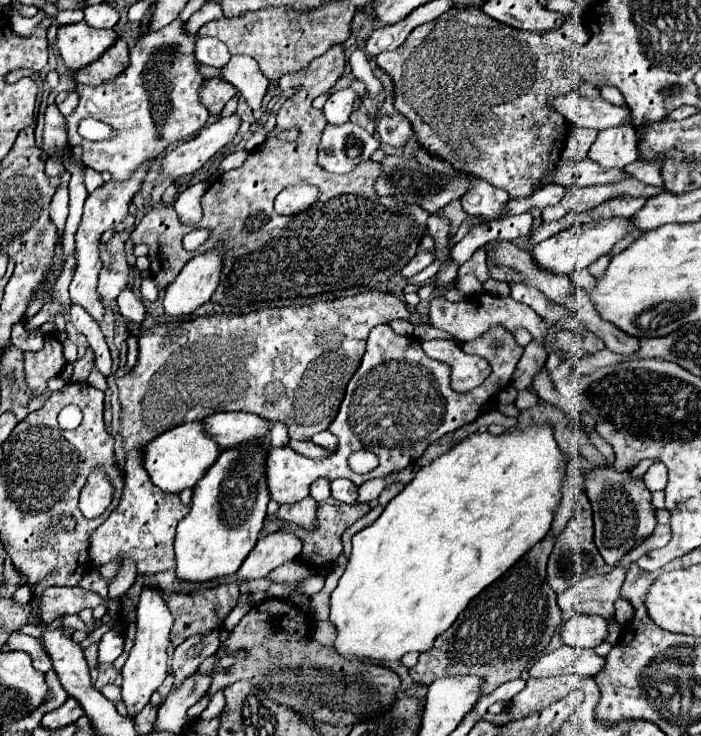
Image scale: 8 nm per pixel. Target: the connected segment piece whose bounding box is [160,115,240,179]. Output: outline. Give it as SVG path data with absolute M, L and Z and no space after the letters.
M230 115L200 129L196 137L180 143L178 147L174 147L164 155L160 173L170 179L194 175L220 147L224 147L234 139L238 127L240 119L236 115Z

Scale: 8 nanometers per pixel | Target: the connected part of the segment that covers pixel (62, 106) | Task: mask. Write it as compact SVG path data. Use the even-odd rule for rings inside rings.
M72 89L72 91L68 91L68 97L62 103L58 103L58 109L64 117L68 117L76 109L76 105L78 105L78 91Z

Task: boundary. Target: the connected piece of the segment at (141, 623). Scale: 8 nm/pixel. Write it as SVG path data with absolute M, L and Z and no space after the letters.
M148 587L140 595L138 603L138 621L136 621L136 641L122 667L122 701L126 705L128 717L134 719L150 701L152 693L166 679L166 647L170 645L170 629L174 623L172 613L168 611L162 595L156 591L158 587Z

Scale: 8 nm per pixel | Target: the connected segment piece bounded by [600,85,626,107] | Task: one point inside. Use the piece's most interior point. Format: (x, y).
(610, 93)

